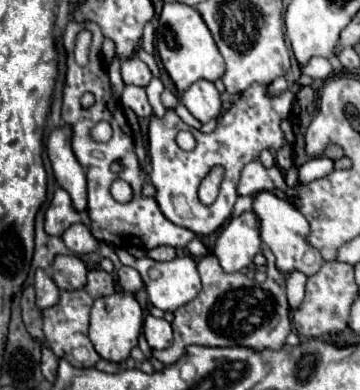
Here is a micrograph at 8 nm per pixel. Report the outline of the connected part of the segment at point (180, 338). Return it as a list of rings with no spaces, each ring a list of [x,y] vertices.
[[[207,254],[199,260],[197,270],[201,274],[203,290],[195,300],[175,310],[173,326],[173,344],[167,350],[153,352],[157,360],[165,366],[177,362],[189,344],[201,346],[249,346],[255,350],[273,348],[279,350],[285,346],[285,338],[291,332],[289,304],[285,298],[285,286],[279,286],[269,278],[259,284],[253,278],[247,278],[241,272],[227,274],[219,266],[219,260],[213,254]]]

